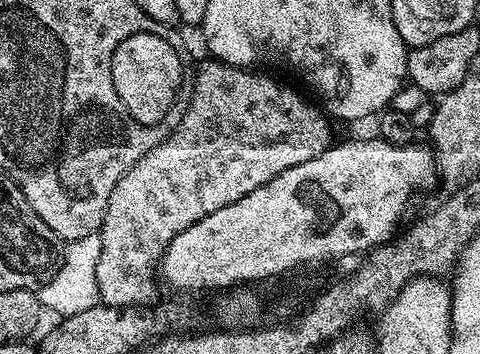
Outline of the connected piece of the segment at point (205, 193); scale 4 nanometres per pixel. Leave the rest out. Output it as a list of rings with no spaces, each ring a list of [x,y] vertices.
[[[215,59],[208,61],[209,62],[202,67],[199,66],[197,68],[196,74],[192,80],[190,102],[186,104],[182,113],[182,119],[178,123],[177,128],[166,138],[165,142],[155,145],[138,163],[144,165],[144,167],[140,166],[140,173],[142,173],[142,169],[144,169],[144,193],[142,193],[142,207],[136,205],[136,211],[132,213],[132,215],[138,217],[138,221],[134,221],[136,227],[100,228],[102,248],[99,249],[98,247],[96,251],[98,264],[96,265],[96,281],[93,286],[98,290],[98,295],[102,298],[99,300],[101,300],[105,306],[132,307],[135,305],[149,304],[149,299],[154,295],[154,273],[156,277],[156,272],[159,270],[162,262],[162,255],[165,254],[174,238],[180,233],[184,233],[184,229],[188,229],[196,221],[200,221],[220,209],[224,209],[228,205],[240,201],[240,197],[252,194],[261,184],[267,183],[270,179],[275,179],[276,176],[284,174],[288,169],[292,169],[304,161],[312,161],[318,155],[323,155],[327,147],[331,146],[331,120],[324,114],[321,106],[315,105],[315,107],[313,107],[300,92],[293,91],[292,88],[285,87],[282,83],[277,83],[270,75],[253,76],[252,74],[254,73],[245,67],[233,67],[229,63],[221,63]]]

